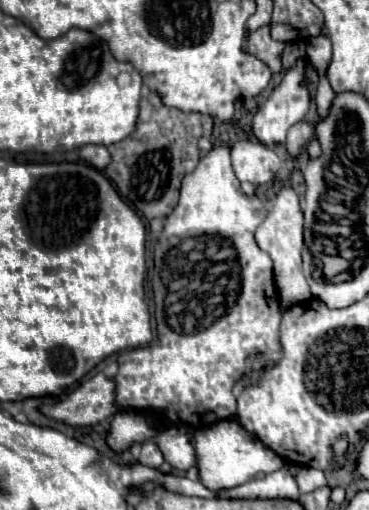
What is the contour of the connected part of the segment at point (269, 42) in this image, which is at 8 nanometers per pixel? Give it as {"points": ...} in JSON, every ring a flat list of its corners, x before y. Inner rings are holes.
{"points":[[261,26,249,36,249,54,257,56,269,66,271,72,281,72,281,52,285,44,277,42,269,34,269,26]]}

